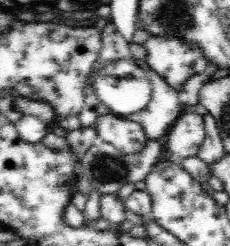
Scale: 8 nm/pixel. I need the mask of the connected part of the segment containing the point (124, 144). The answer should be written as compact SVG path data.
M99 115L93 129L101 137L101 143L113 145L121 155L135 155L149 143L143 125L129 121L127 117Z

